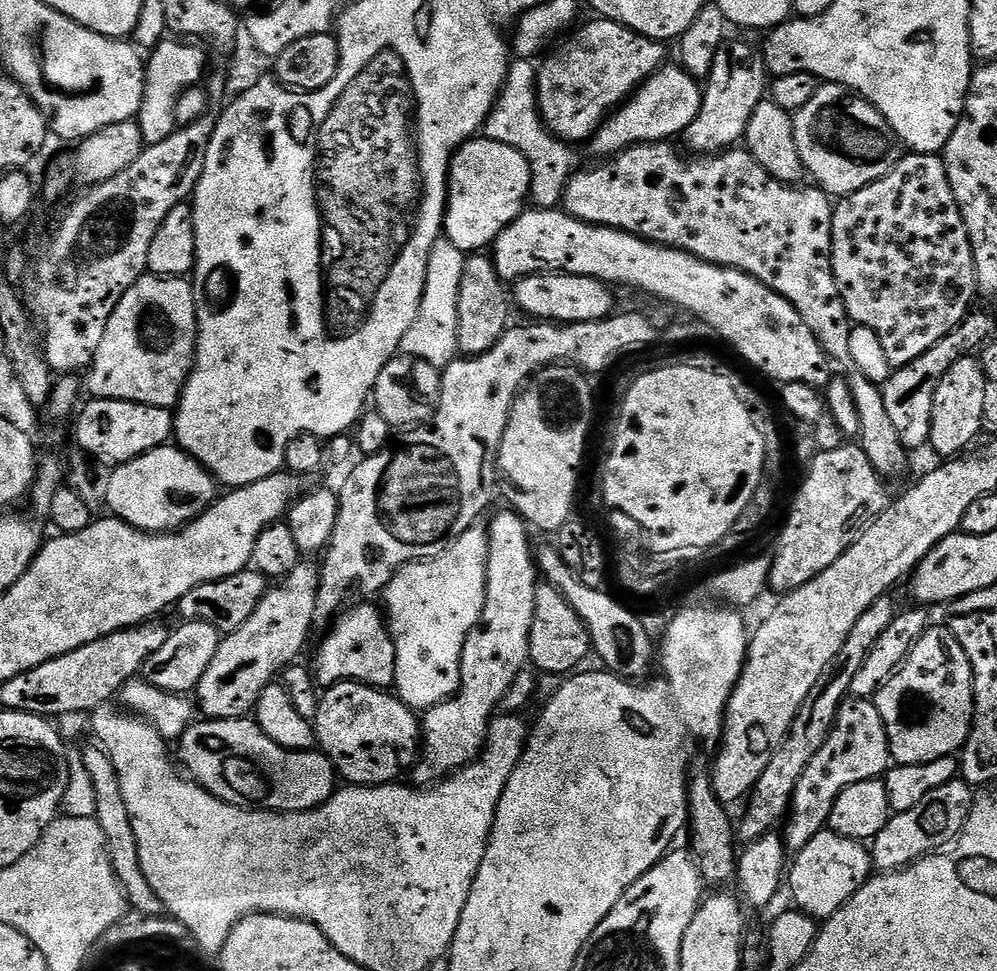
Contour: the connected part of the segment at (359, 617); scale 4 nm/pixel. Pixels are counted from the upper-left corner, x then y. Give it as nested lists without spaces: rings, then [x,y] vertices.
[[[372,602],[360,603],[364,604],[341,611],[327,633],[329,636],[321,642],[314,667],[317,685],[331,686],[354,680],[357,684],[371,684],[373,688],[384,690],[395,681],[396,647],[388,631],[385,613],[379,607],[376,609]]]

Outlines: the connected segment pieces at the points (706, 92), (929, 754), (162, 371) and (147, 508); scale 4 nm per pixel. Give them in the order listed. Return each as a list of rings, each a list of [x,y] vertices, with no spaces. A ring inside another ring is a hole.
[[[729,39],[718,50],[702,91],[701,109],[686,131],[689,146],[696,154],[719,154],[735,149],[744,139],[754,110],[766,96],[763,55],[744,40]]]
[[[936,626],[929,627],[928,631],[922,634],[922,638],[913,644],[912,651],[908,653],[907,658],[904,660],[904,665],[876,692],[874,703],[878,714],[882,714],[882,722],[886,726],[886,734],[888,735],[888,745],[896,764],[934,764],[948,758],[944,756],[950,755],[951,752],[959,753],[967,744],[968,735],[972,733],[974,709],[972,707],[972,667],[966,658],[966,650],[962,650],[962,646],[954,633],[946,626],[940,626],[940,628],[936,628]]]
[[[146,274],[118,302],[102,346],[98,346],[86,388],[98,400],[129,400],[175,409],[196,359],[196,290],[179,276]]]
[[[179,446],[155,448],[111,469],[108,508],[113,517],[144,532],[174,532],[198,519],[218,499],[217,481]]]

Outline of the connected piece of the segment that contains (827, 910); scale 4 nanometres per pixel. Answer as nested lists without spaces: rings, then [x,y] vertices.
[[[825,830],[814,838],[810,838],[810,842],[806,842],[806,846],[802,846],[802,850],[795,853],[794,859],[796,861],[793,864],[791,861],[790,867],[786,872],[786,884],[787,887],[792,887],[792,900],[796,903],[793,905],[799,911],[820,922],[834,915],[870,879],[874,872],[872,853],[861,841],[840,836],[837,832],[831,830]]]

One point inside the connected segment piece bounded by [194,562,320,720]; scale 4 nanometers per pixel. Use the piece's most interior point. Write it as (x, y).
(248, 659)

